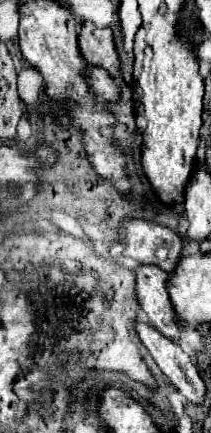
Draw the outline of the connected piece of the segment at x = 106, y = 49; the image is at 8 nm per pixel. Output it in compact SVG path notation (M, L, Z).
M86 21L80 25L80 51L90 65L102 67L110 77L120 77L120 59L114 43L112 29L98 29Z

